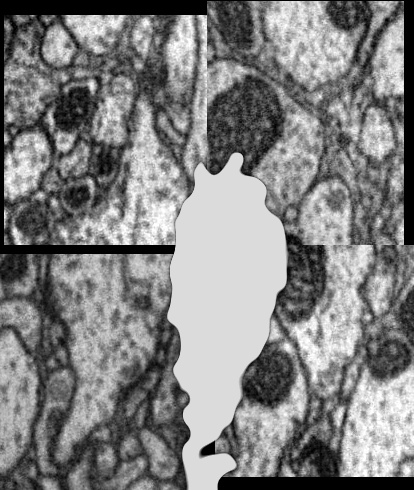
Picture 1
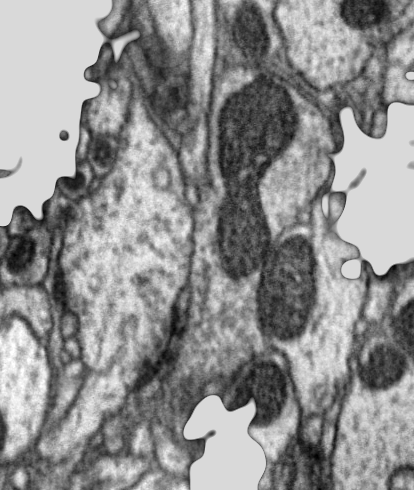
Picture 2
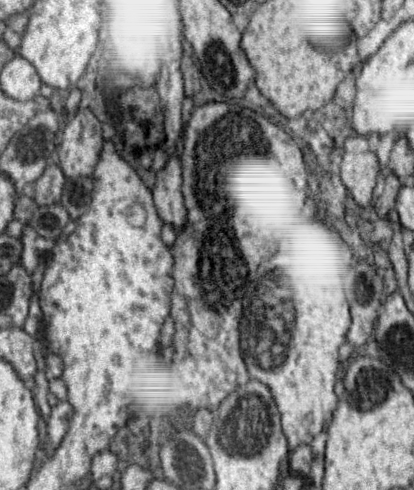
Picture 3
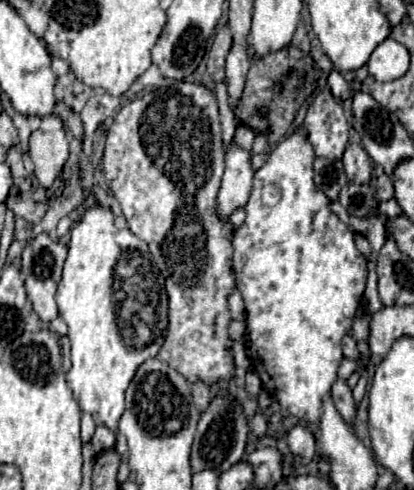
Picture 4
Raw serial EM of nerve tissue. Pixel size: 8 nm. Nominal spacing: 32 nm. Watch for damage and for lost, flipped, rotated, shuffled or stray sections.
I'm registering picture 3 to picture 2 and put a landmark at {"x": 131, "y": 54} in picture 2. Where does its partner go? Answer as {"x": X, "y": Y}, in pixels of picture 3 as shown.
{"x": 100, "y": 93}

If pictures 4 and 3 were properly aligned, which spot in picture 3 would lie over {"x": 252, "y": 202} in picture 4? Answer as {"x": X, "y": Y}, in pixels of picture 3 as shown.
{"x": 154, "y": 224}

